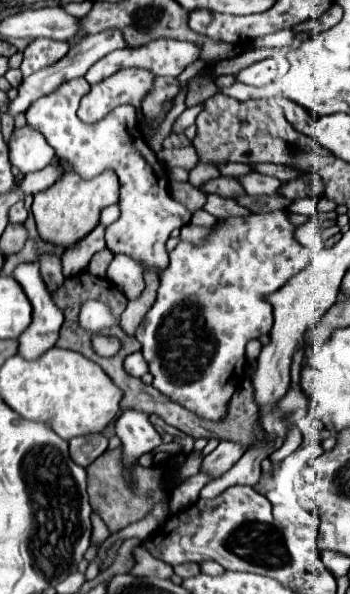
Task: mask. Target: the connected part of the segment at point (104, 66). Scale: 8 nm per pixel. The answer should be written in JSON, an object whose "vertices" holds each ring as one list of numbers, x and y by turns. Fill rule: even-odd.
{"vertices":[[154,39,142,47,126,47,126,49,120,49,120,51,112,51,108,53,106,57,102,57,100,61,96,61,88,73,86,73,86,81,90,85,106,79,108,75,120,71,120,69,126,69,126,67,142,67,142,69,148,69,152,71,154,75,170,75,170,77,176,77,178,73,184,71,186,65,190,65,192,61,200,59,200,49,188,41,176,41,176,39]]}

